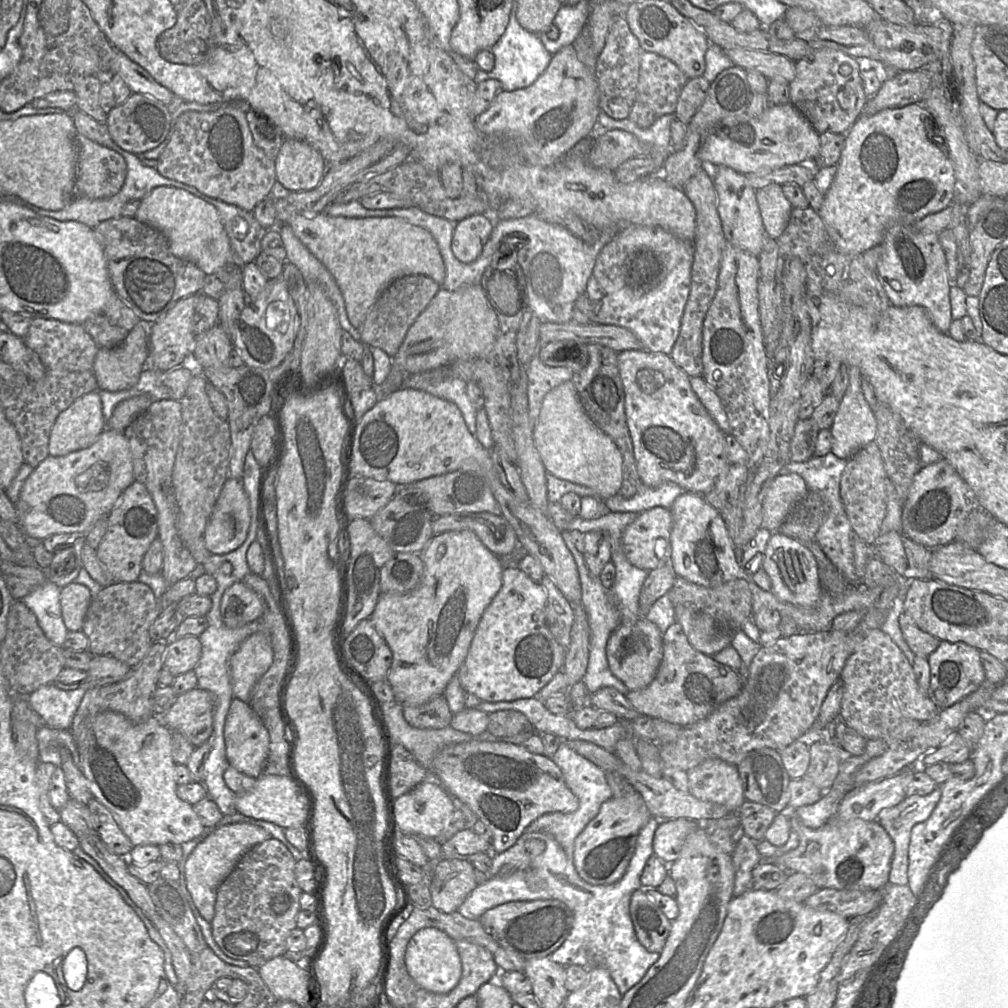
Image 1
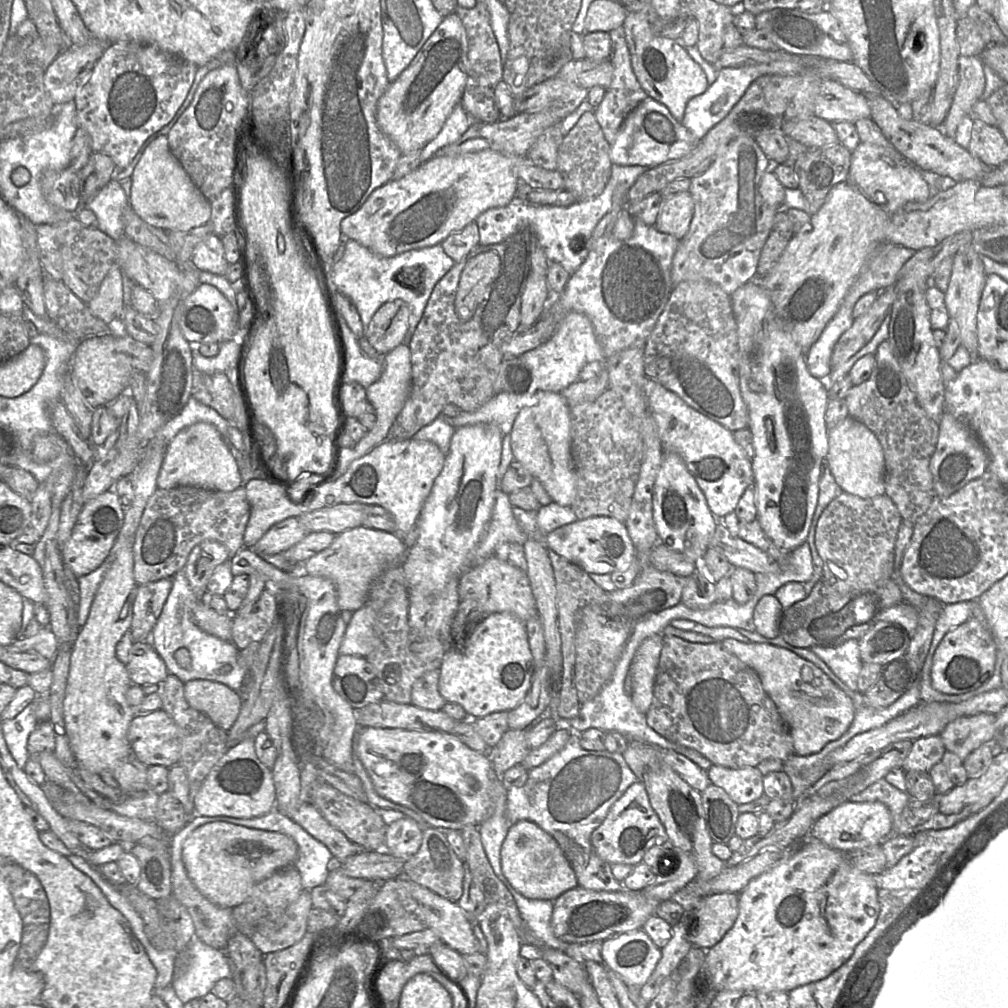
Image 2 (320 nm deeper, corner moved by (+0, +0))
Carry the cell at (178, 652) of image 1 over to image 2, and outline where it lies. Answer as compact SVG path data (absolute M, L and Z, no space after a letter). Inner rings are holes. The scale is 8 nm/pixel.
M134 642L126 669L132 684L162 684L169 674L167 666L149 642Z

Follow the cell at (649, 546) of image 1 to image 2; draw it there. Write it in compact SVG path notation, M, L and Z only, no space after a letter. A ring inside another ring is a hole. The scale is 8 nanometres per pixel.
M607 516L578 519L575 522L560 526L548 532L542 542L548 550L553 550L589 574L611 574L617 570L624 570L635 559L635 547L626 525Z

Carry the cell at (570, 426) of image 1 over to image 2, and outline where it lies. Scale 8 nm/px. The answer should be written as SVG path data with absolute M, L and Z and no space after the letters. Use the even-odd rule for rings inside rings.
M544 391L534 405L520 410L509 434L514 460L520 462L541 483L554 503L564 507L571 507L576 497L569 410L560 392Z

